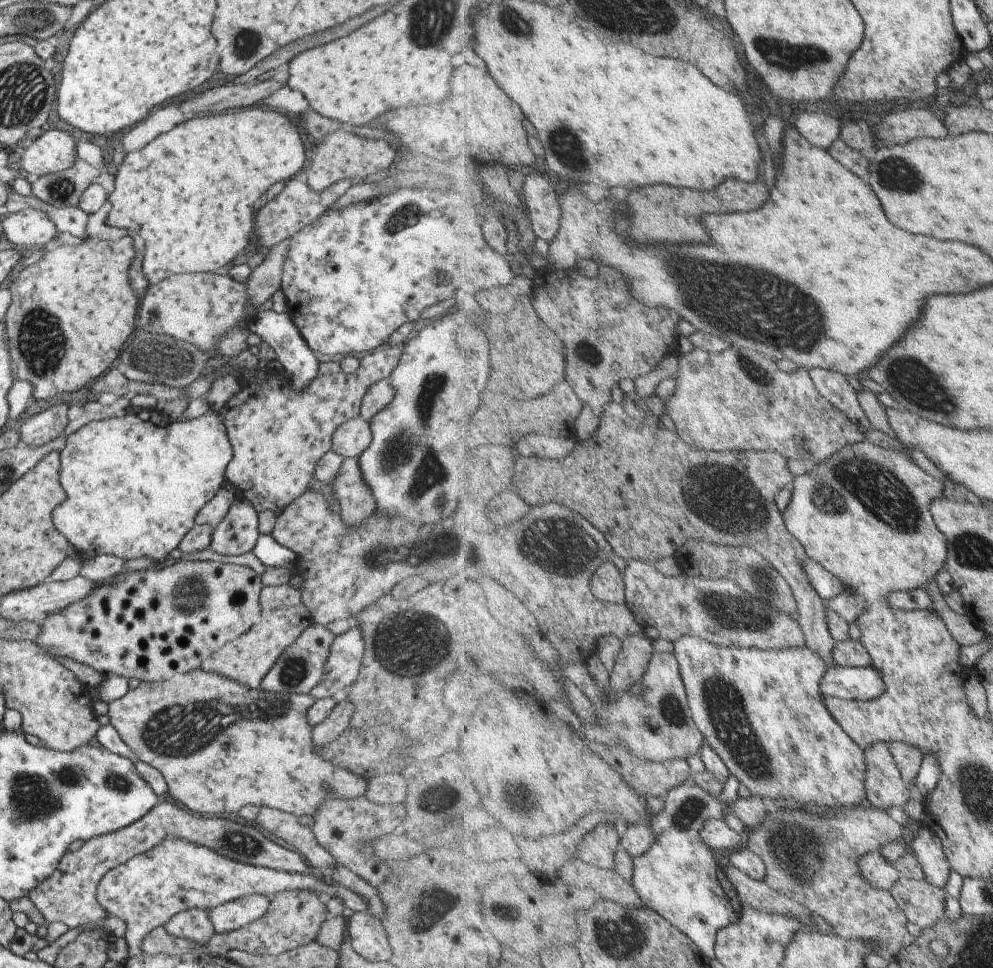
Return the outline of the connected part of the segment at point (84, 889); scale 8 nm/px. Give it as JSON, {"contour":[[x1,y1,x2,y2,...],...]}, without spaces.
{"contour":[[162,800,155,803,150,811,126,827,99,835,97,838,88,838,65,851,56,864,56,869,49,876,40,880,26,896,40,911,49,926,63,924,71,929,87,922,103,919,105,912,100,907,100,903,96,901,96,884,99,879,114,866,123,864,135,855,147,852,167,835,208,846,215,852,243,864,267,867,296,875,310,874,310,866,302,860,299,854,265,838,252,825,237,824,220,817,193,816,189,814,188,810,177,808,174,803]]}

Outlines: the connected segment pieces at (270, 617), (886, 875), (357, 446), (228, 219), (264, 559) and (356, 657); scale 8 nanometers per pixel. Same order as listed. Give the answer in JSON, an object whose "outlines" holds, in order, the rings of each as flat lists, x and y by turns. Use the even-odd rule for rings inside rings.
{"outlines":[[[288,584,278,587,264,586,258,599,262,612,259,621,238,638,225,642,209,658,204,658,199,666,200,670,219,675,247,688,260,690,260,682,273,663,301,632,312,624,310,612,300,599,300,592]],[[879,850,863,856,859,868,871,886,884,891,891,890,901,876,897,867,893,868,891,864,887,864,887,860,879,854]],[[360,416,342,422,330,436,330,450,343,459,355,459,370,443,369,423]],[[249,108,249,110,239,110,239,112,225,112,225,114,215,114,215,116,201,116,201,118,191,118,187,122,177,124,169,132,157,136,155,140,147,143,147,146,138,147,136,151,129,151,122,158,121,164,115,173,113,191,108,195,107,202,110,209,106,218,107,226,121,228,121,230,133,230,137,232,143,242,145,242,145,254,143,254,142,270,145,274,165,270,165,272,213,272,219,270,223,264,227,264,237,252,241,252,247,244,249,232,251,232,251,218,253,218,253,204,255,200,273,184,279,180,287,180,293,176,297,170,302,170,305,164,303,155,303,144,299,137,297,128,291,124,291,120,275,110,263,110,263,108]],[[259,535,251,552,267,567,281,567,295,572,296,554,281,546,271,535]],[[353,624,347,632,334,637,323,665,323,674,320,681,308,692,314,699,326,699,340,696,352,682,357,678,362,665,364,644,358,627]]]}

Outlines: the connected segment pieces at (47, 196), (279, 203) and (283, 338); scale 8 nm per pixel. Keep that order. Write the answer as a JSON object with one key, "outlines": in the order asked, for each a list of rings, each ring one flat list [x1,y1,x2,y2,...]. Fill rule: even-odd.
{"outlines":[[[77,158,65,170,31,179,30,188,37,200,50,207,75,207,83,191,98,174,96,167]],[[343,179,331,185,331,188,326,188,321,192,315,192,312,188,308,187,307,183,302,183,297,180,289,180,285,184,285,188,265,204,265,216,263,216,263,206,261,210,255,214,253,218,253,230,257,234,258,244,267,248,267,250,280,243,283,239,291,237,298,230,310,225,312,221,324,213,341,194,353,184,350,180],[265,222,265,224,263,224]],[[267,309,255,312,247,324,247,328,259,336,271,351,273,350,275,360,278,361,282,370,285,370,285,377,288,378,290,385,297,390,301,390,311,379,315,378,318,372,318,362,311,353,311,349,301,338,297,327,291,322,287,312,276,313,274,310]]]}

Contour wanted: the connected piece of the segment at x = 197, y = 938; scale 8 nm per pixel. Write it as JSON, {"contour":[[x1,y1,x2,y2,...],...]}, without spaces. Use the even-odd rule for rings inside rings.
{"contour":[[190,908,176,912,163,926,171,935,180,939,189,939,194,943,206,943,214,935,206,908]]}

